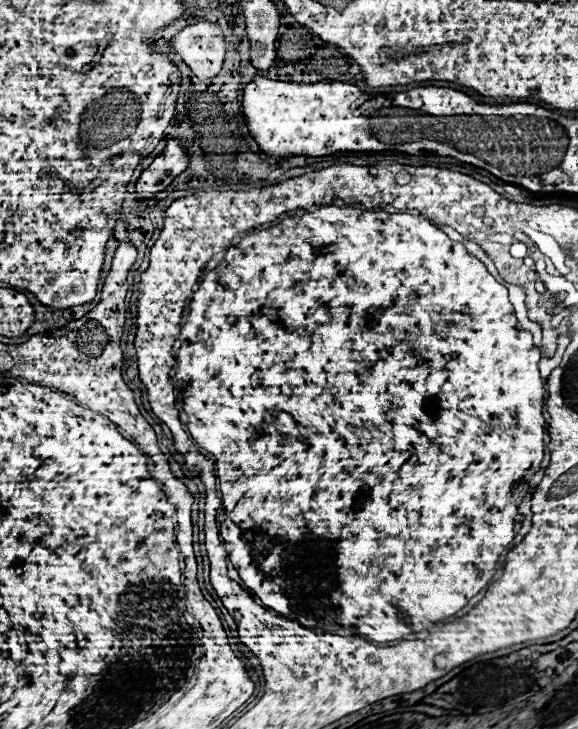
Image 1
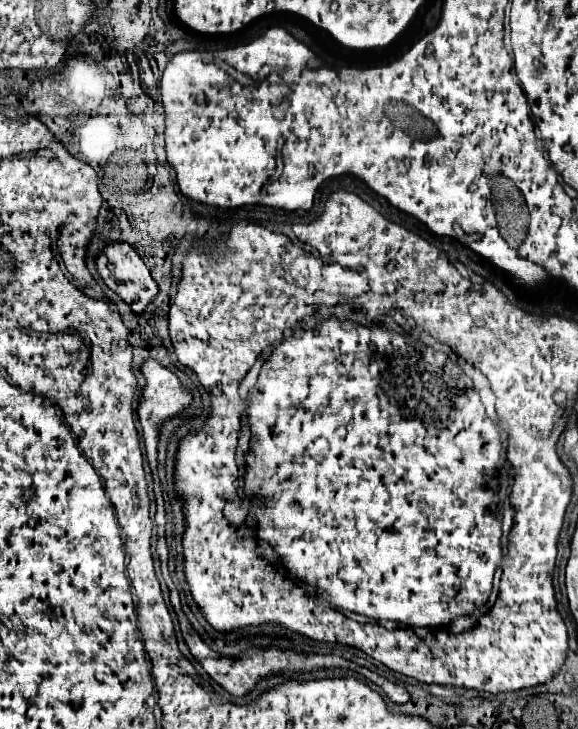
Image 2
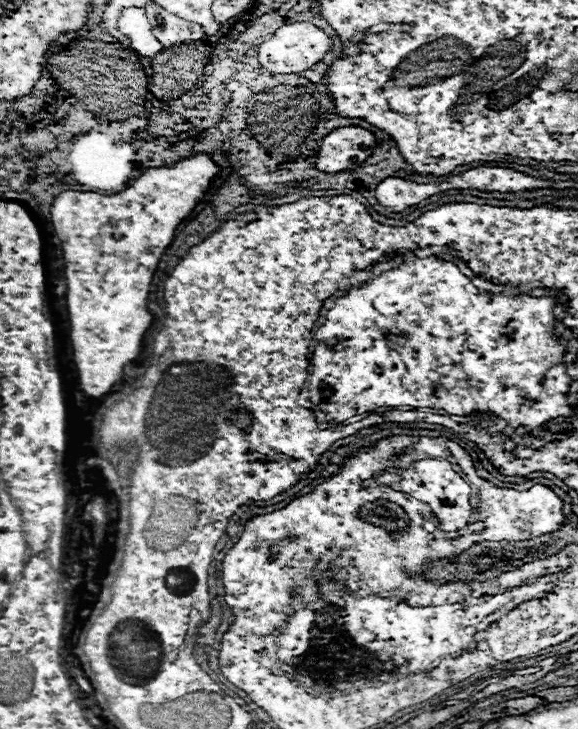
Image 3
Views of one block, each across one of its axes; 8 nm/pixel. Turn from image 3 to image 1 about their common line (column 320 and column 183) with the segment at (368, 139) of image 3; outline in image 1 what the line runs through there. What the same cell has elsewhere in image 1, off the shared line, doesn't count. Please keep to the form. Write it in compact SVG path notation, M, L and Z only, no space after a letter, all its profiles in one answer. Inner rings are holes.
M168 140L164 152L154 158L154 162L142 172L136 182L136 194L140 198L152 198L156 192L166 190L172 180L188 168L190 156L180 140Z

